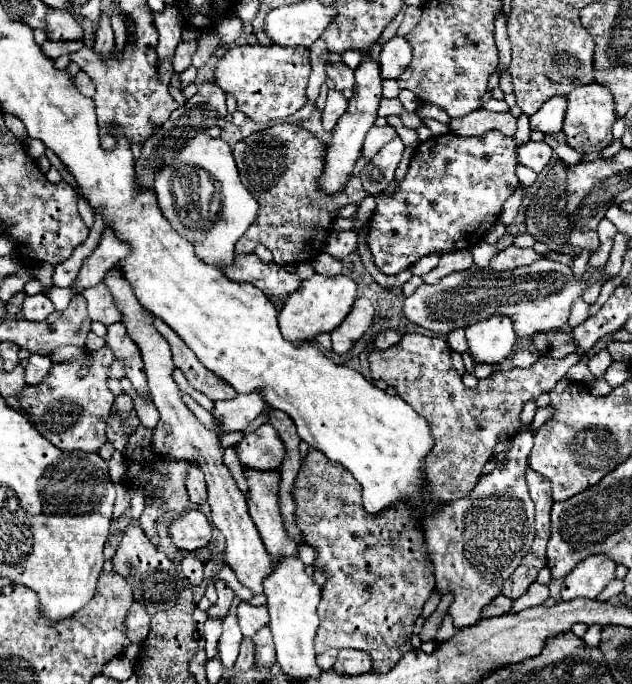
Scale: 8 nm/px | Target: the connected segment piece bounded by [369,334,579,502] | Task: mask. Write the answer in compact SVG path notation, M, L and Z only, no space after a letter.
M405 334L389 350L369 354L373 378L385 380L393 386L397 394L431 426L435 446L425 458L425 474L433 502L451 502L467 496L467 492L471 492L477 484L483 466L491 458L493 446L515 436L525 402L551 390L575 362L579 362L577 354L569 354L563 360L539 358L525 370L513 368L491 374L489 378L479 380L479 386L471 390L453 368L451 350L443 338Z

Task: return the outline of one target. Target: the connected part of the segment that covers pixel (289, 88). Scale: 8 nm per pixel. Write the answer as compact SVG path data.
M245 44L235 46L219 58L215 82L223 92L237 98L237 110L255 122L283 120L295 114L305 102L305 88L311 74L309 48L305 46L279 46L279 44Z

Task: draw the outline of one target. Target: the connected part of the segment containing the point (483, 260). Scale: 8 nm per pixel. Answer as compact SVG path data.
M483 240L477 242L477 244L471 248L474 264L479 268L486 268L493 256L499 253L499 250L495 246L488 244Z

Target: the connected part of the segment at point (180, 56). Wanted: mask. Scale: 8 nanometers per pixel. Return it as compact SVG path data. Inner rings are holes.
M197 40L195 42L181 42L175 50L175 56L173 56L173 70L177 74L181 74L185 68L191 66L191 58L197 50Z

